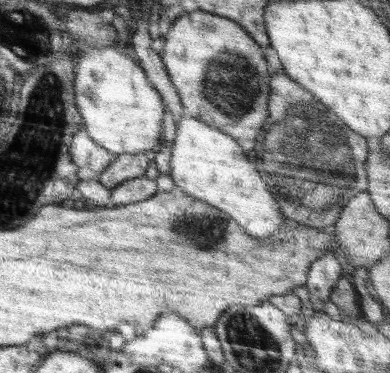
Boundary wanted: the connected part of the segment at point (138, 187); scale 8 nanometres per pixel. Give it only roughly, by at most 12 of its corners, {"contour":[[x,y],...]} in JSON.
{"contour":[[146,176],[111,189],[107,206],[146,200],[157,193]]}

